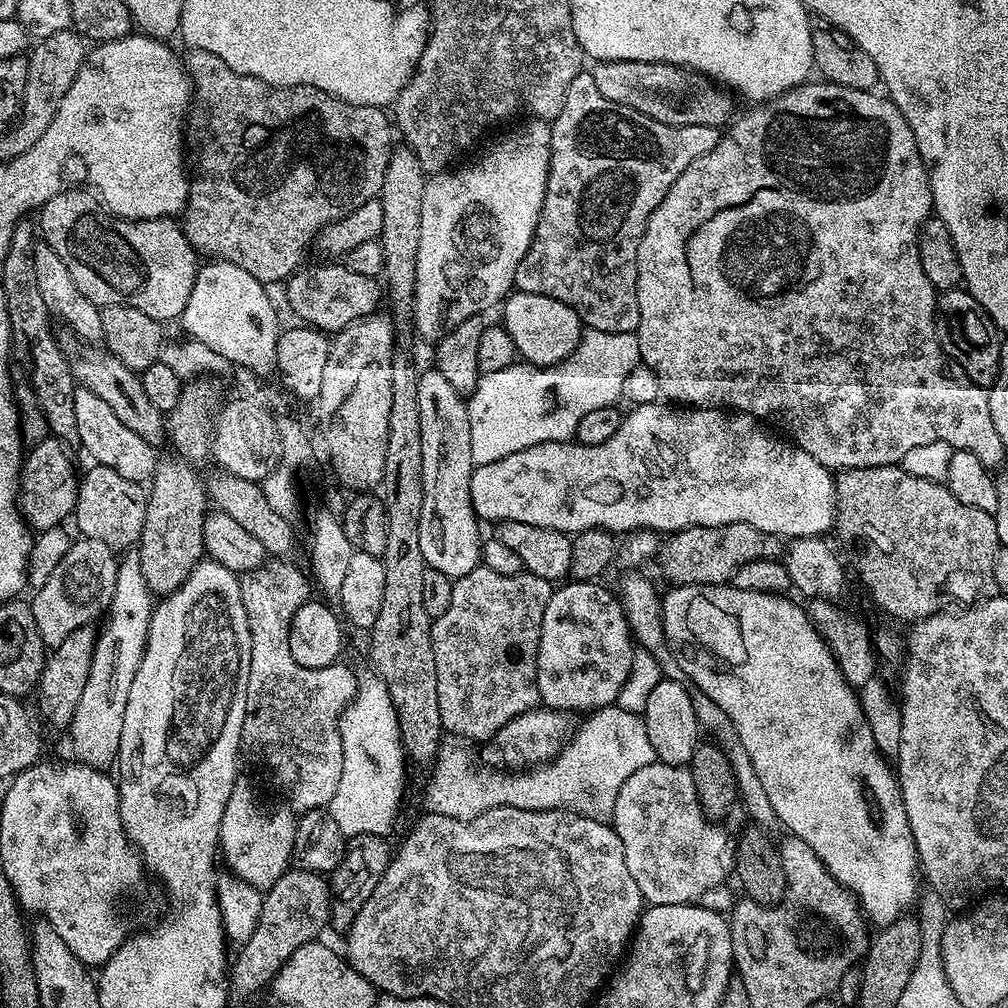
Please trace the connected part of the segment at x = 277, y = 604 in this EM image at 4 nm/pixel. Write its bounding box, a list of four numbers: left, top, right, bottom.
[240,558,358,814]

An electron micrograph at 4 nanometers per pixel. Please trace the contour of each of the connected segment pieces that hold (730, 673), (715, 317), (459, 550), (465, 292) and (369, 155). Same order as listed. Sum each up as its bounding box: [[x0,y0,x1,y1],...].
[[662,583,918,926],[635,82,1006,470],[418,370,482,578],[413,118,552,342],[182,48,394,286]]

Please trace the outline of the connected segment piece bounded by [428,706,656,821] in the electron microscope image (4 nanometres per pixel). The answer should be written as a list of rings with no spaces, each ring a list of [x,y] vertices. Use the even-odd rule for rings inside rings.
[[[621,706],[599,708],[591,713],[584,725],[573,731],[571,740],[565,744],[556,759],[527,770],[499,770],[487,772],[484,768],[475,768],[472,760],[460,748],[441,747],[431,765],[432,785],[428,788],[428,800],[435,811],[453,816],[459,820],[473,820],[491,808],[521,808],[545,812],[551,808],[562,808],[569,812],[577,812],[580,816],[589,816],[595,820],[607,821],[614,810],[614,802],[618,798],[618,790],[622,790],[622,782],[634,774],[634,770],[642,770],[642,766],[656,760],[654,746],[650,746],[650,738],[646,738],[646,726],[643,715],[627,712]]]

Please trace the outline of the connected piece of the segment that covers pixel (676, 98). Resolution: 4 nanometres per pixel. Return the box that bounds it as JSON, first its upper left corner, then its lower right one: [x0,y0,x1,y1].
[590,60,733,126]

